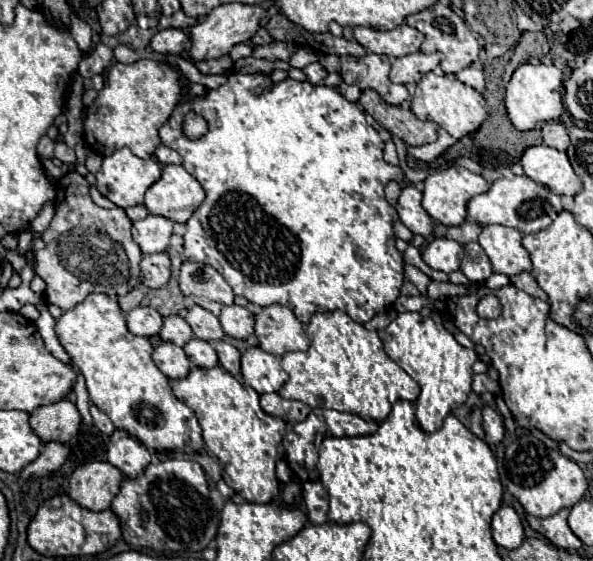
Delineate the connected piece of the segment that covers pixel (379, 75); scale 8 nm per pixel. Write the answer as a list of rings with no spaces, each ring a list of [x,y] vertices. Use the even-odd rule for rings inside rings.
[[[368,53],[364,57],[340,57],[342,79],[346,85],[358,85],[364,89],[374,89],[386,103],[402,105],[410,99],[410,93],[404,85],[396,85],[388,79],[390,59],[386,55]]]

